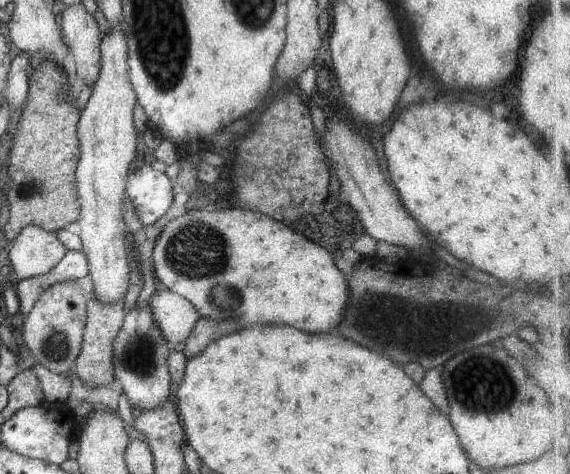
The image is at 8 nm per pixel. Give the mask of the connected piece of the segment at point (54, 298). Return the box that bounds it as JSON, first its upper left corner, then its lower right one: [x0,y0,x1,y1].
[20,278,90,374]

